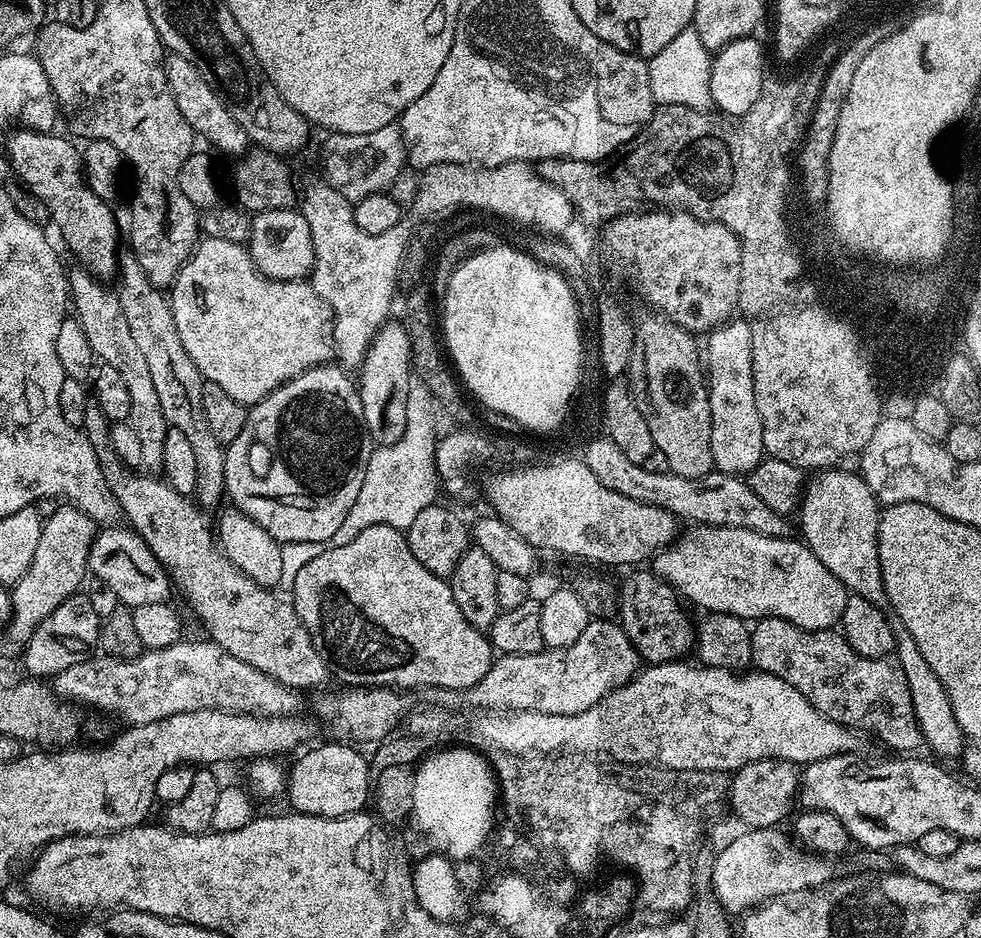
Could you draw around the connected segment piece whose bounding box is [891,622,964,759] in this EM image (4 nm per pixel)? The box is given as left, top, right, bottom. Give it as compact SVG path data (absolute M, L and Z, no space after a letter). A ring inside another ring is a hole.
M893 624L896 647L894 654L906 674L907 685L911 692L911 701L914 703L915 718L920 724L921 739L940 756L944 758L956 759L963 753L964 735L954 718L953 707L950 706L949 695L946 694L942 682L938 681L938 676L934 670L926 663L926 658L922 657L922 652L918 649L917 643L907 630L906 624Z

